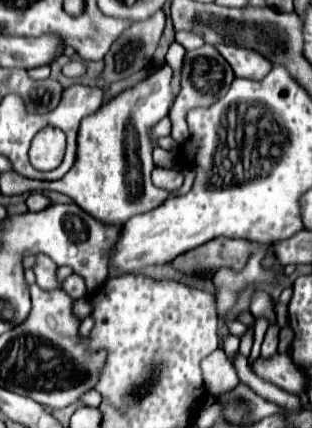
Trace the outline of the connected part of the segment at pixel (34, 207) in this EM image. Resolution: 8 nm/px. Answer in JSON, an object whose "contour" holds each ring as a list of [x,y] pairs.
{"contour":[[[32,193],[28,197],[26,205],[28,205],[30,211],[42,211],[42,209],[46,209],[50,205],[50,199],[46,195],[42,195],[42,193]]]}

